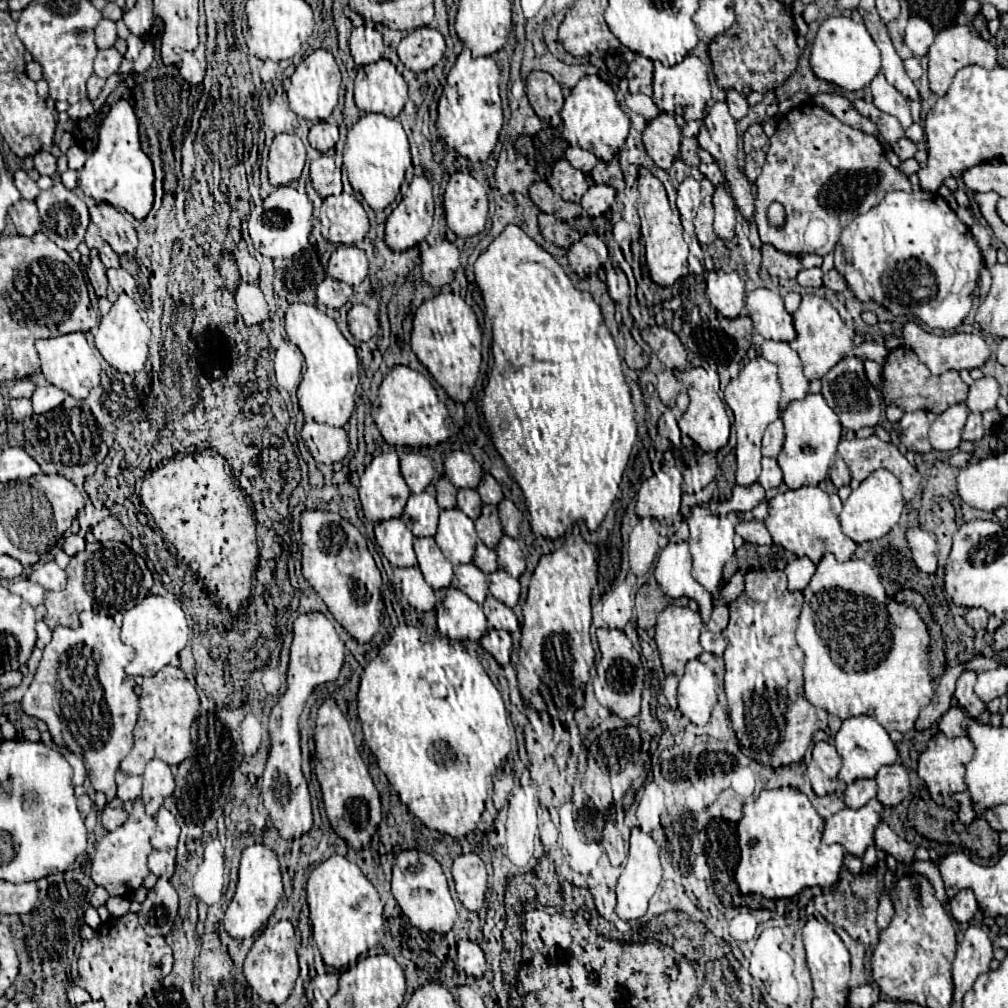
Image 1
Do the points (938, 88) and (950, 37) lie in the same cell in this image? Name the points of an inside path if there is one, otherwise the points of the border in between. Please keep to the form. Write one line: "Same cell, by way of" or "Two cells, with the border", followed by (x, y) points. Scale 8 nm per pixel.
Same cell, by way of (939, 62)

